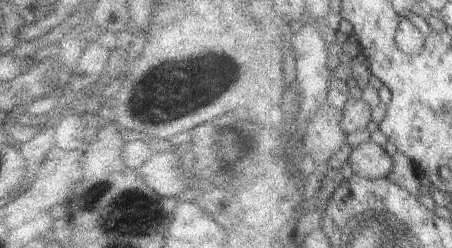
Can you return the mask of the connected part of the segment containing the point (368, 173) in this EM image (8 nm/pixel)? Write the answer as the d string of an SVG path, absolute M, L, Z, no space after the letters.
M371 140L354 147L350 166L356 174L362 177L381 179L393 173L395 159L385 150L384 146Z

